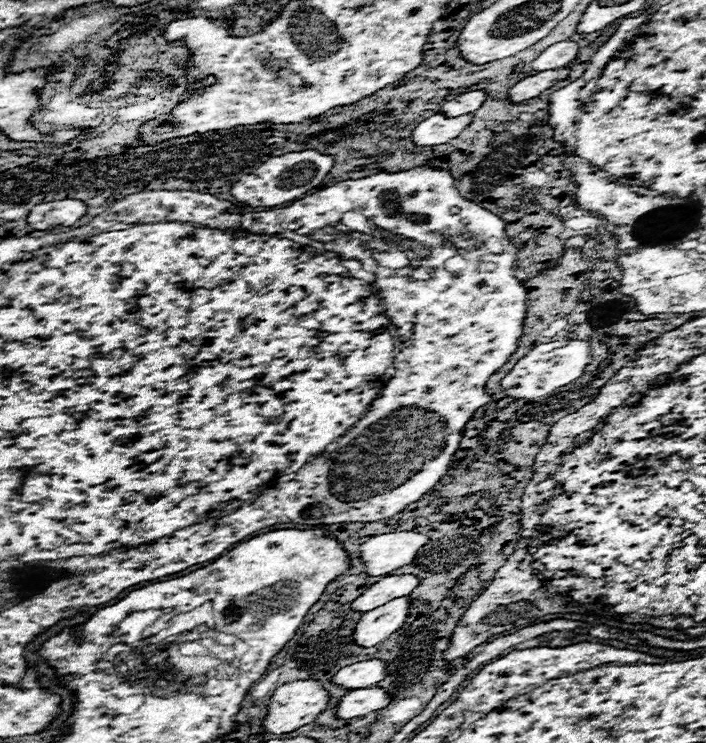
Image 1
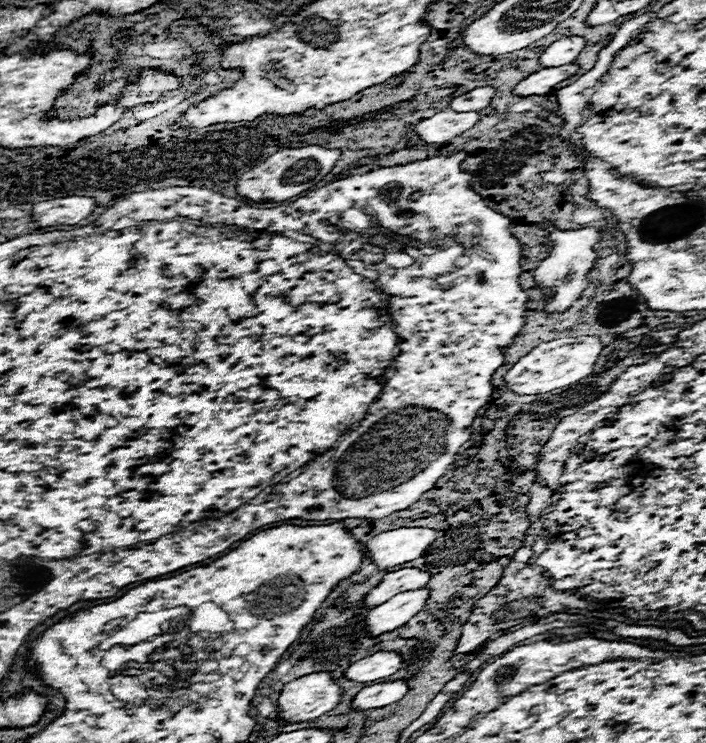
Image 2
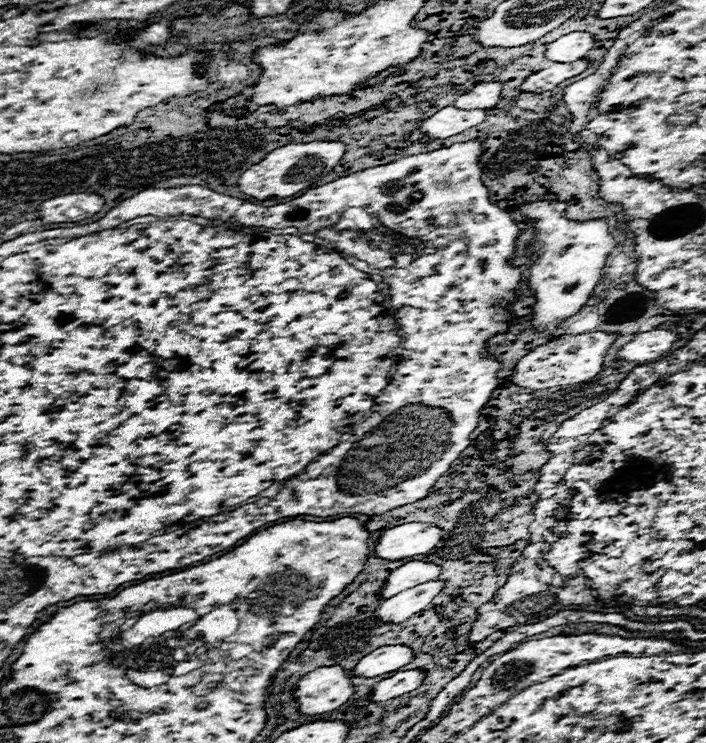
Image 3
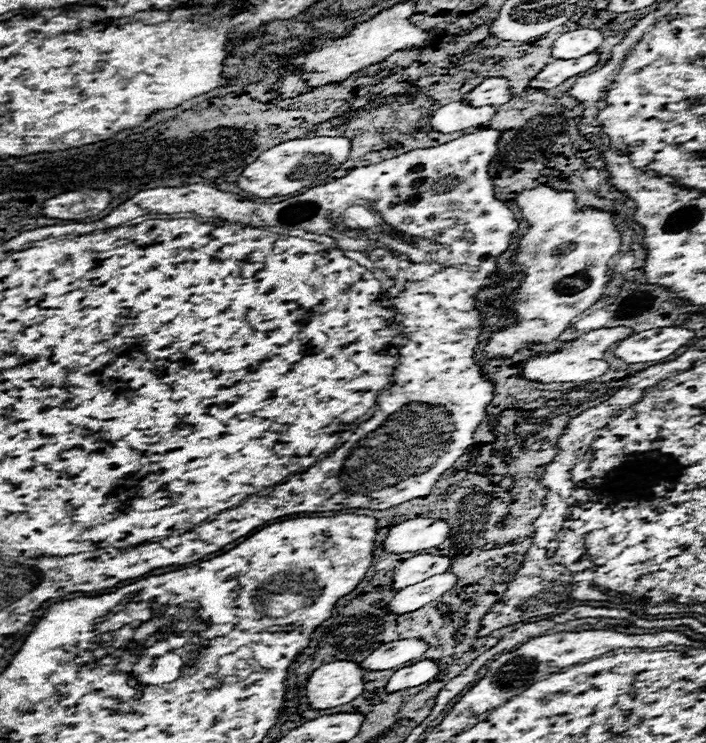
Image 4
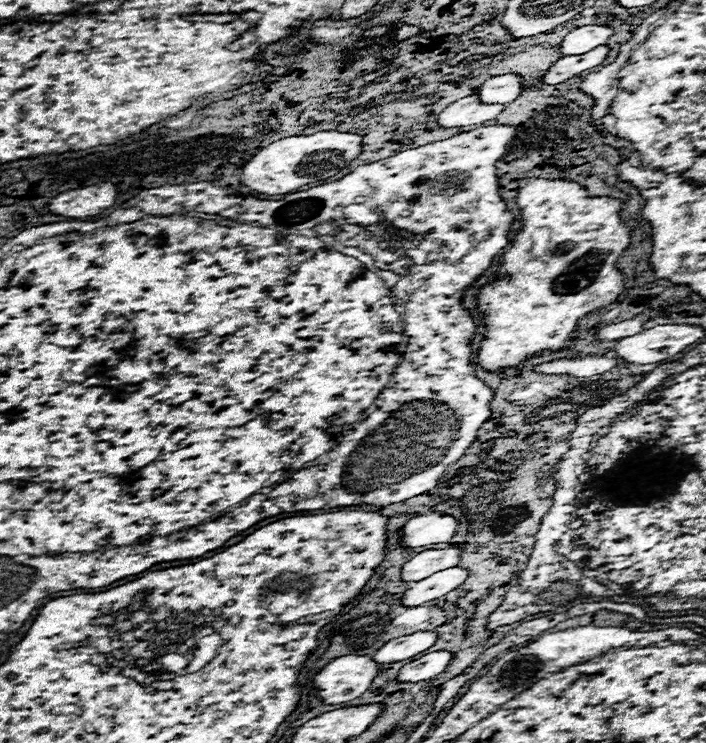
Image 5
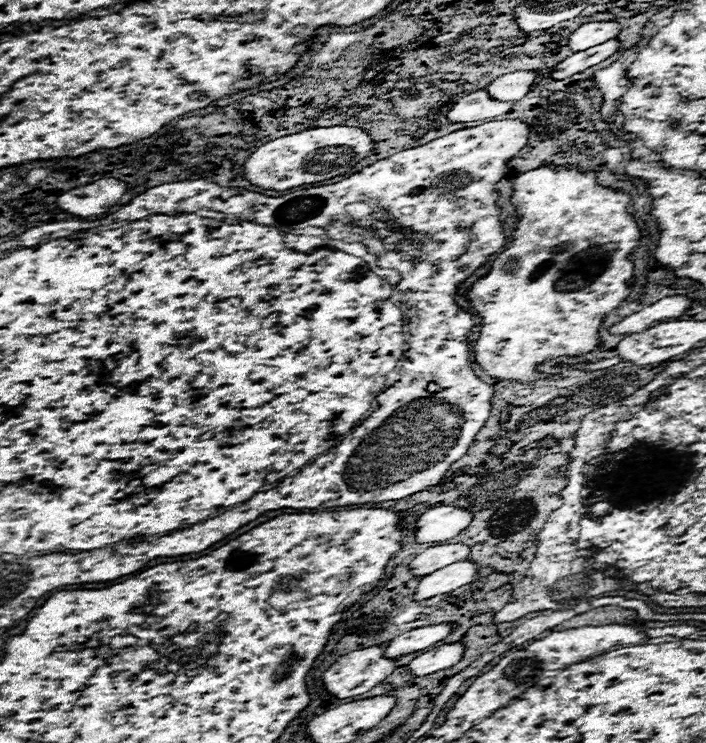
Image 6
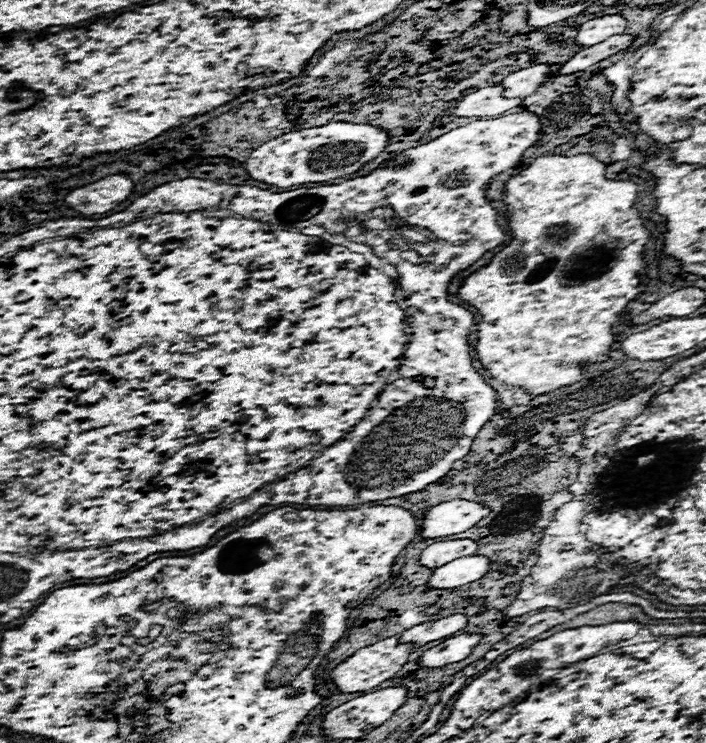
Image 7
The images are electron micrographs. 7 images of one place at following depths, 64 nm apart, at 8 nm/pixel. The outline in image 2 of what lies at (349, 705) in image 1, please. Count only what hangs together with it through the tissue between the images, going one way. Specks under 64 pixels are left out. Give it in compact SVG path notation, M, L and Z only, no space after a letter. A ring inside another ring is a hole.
M404 680L396 682L382 682L382 684L370 684L364 686L352 700L350 706L352 710L372 710L372 708L382 708L392 702L398 702L404 694L408 692Z

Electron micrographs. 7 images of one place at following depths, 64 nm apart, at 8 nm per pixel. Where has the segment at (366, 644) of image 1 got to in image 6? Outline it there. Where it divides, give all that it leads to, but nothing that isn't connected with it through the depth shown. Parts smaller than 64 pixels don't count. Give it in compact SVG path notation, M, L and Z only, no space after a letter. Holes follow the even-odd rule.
M462 560L456 564L450 564L446 568L440 568L428 576L424 576L414 592L414 600L426 600L426 598L434 598L440 594L448 594L468 582L474 580L476 576L476 564Z

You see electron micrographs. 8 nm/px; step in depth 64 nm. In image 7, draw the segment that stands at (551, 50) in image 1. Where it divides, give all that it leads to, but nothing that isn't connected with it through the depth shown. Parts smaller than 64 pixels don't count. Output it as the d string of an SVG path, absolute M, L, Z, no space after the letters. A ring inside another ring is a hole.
M618 14L588 20L586 24L580 26L578 36L576 36L576 44L584 46L584 48L590 46L590 44L600 44L608 36L622 34L624 26L626 26L626 20L624 20L624 16L618 16Z

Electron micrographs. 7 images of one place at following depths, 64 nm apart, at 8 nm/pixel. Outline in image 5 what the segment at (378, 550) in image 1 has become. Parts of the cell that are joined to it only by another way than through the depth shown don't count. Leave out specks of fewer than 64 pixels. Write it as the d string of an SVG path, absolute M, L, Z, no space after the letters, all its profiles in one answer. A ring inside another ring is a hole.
M428 512L422 516L410 518L398 530L398 538L400 538L400 546L420 548L420 546L448 542L454 536L456 528L458 528L458 522L452 516Z

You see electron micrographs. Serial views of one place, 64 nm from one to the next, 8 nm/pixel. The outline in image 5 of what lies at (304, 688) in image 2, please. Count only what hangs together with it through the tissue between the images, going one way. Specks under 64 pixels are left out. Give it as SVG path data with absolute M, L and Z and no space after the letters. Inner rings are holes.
M340 656L328 662L314 676L316 696L324 704L350 702L370 688L378 670L380 666L372 660L372 656Z

